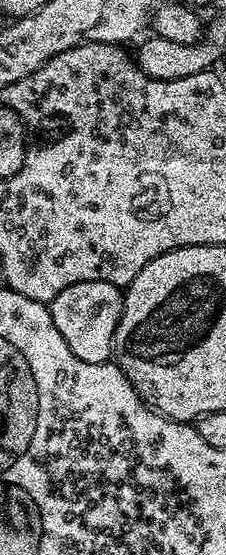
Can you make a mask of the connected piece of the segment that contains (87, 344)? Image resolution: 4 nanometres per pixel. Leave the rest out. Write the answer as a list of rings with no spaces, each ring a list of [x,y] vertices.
[[[83,282],[66,288],[50,304],[54,328],[62,332],[62,340],[70,344],[70,352],[86,364],[102,364],[113,357],[112,341],[122,316],[124,295],[121,287],[109,282]]]

